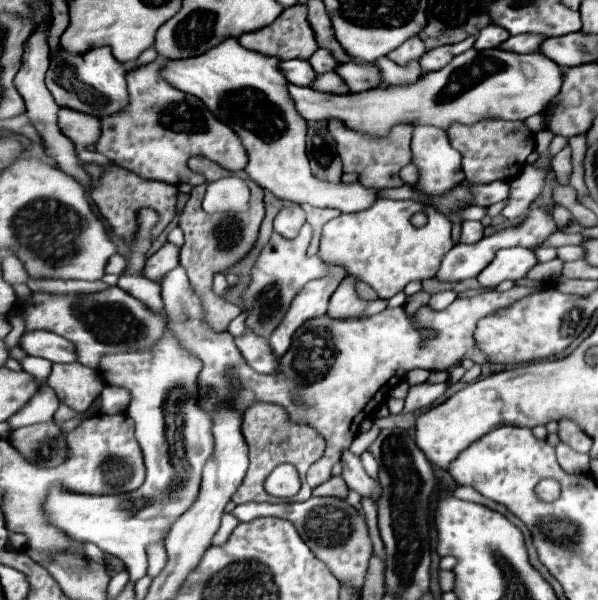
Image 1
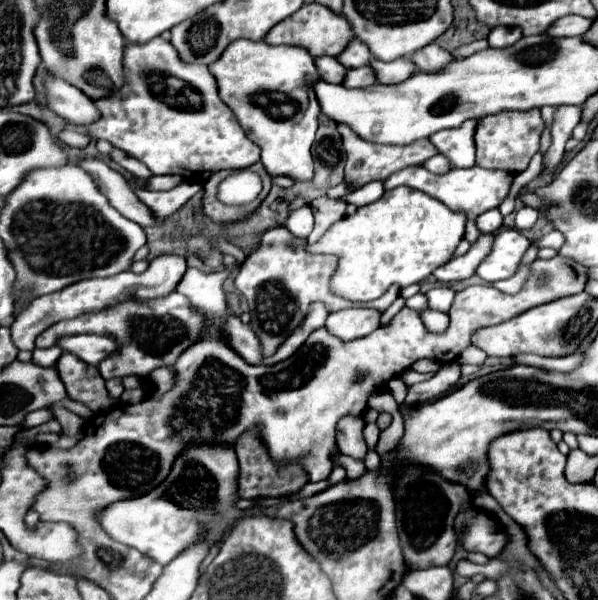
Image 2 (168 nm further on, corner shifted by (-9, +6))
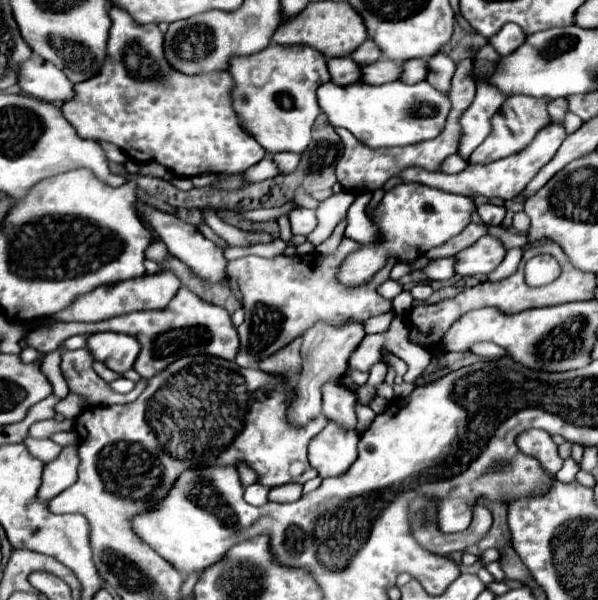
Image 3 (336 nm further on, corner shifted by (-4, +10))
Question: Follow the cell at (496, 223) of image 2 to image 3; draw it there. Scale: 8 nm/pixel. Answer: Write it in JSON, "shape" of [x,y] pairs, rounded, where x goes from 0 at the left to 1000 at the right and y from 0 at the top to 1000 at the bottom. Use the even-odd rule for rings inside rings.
{"shape":[[[804,340],[804,343],[798,343],[798,353],[801,353],[804,367],[818,377],[834,377],[844,360],[844,347],[828,343],[828,340]]]}

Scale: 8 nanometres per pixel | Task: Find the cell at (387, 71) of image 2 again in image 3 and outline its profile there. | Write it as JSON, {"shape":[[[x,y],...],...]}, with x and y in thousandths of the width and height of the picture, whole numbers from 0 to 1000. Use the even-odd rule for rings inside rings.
{"shape":[[[691,97],[691,100],[671,103],[671,130],[667,133],[681,137],[681,140],[694,140],[694,137],[711,133],[711,123],[714,123],[714,100]]]}

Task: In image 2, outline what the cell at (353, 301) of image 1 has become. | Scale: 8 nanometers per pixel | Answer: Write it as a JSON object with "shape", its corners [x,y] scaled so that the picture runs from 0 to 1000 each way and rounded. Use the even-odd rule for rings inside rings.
{"shape":[[[595,513],[595,517],[572,517],[552,523],[545,530],[542,547],[548,550],[548,557],[582,570],[615,560],[622,550],[629,550],[632,537],[635,537],[635,520]]]}

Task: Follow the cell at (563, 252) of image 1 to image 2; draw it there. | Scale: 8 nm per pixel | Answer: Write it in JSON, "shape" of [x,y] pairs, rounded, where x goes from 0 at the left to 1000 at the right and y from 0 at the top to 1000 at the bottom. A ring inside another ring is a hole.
{"shape":[[[923,383],[923,387],[910,390],[906,397],[900,397],[896,407],[900,407],[900,413],[930,413],[930,417],[936,417],[940,407],[943,407],[943,393],[933,383]]]}

